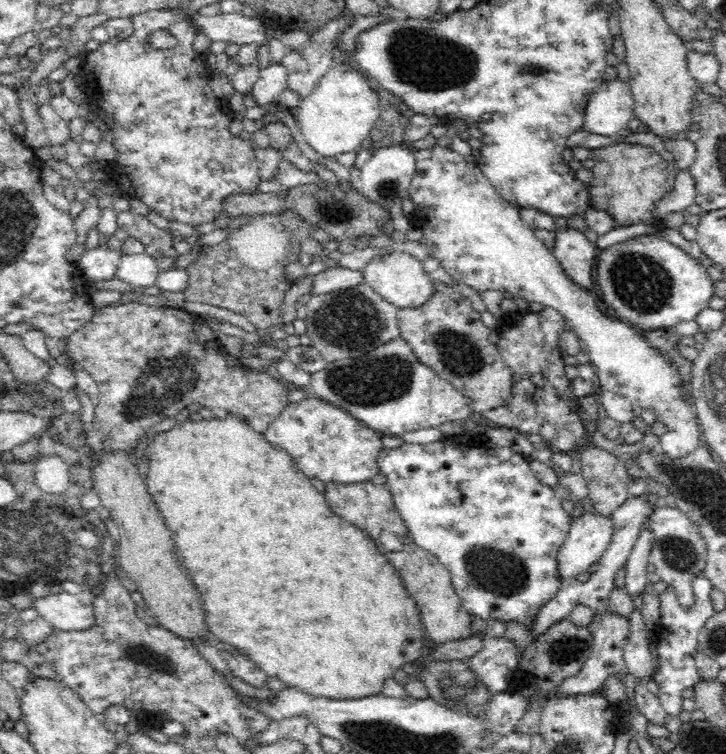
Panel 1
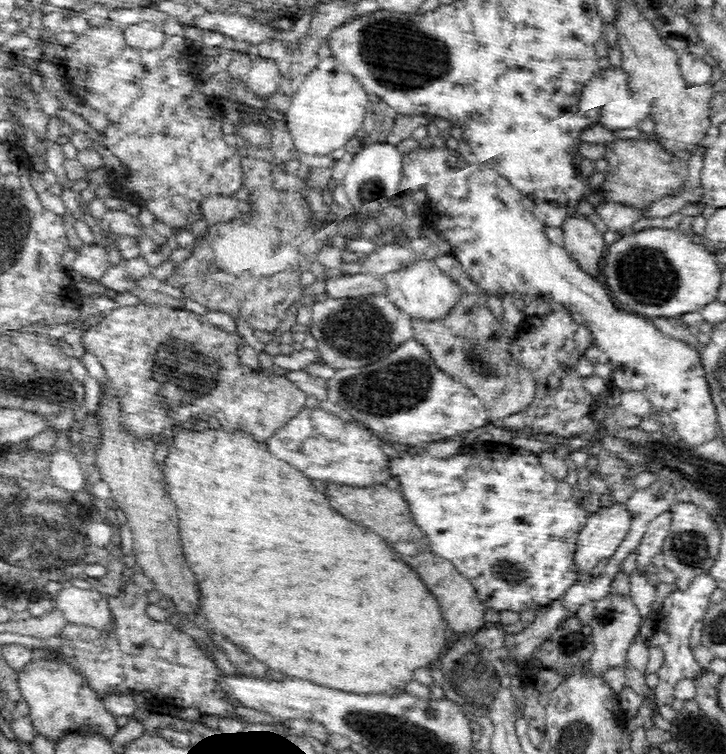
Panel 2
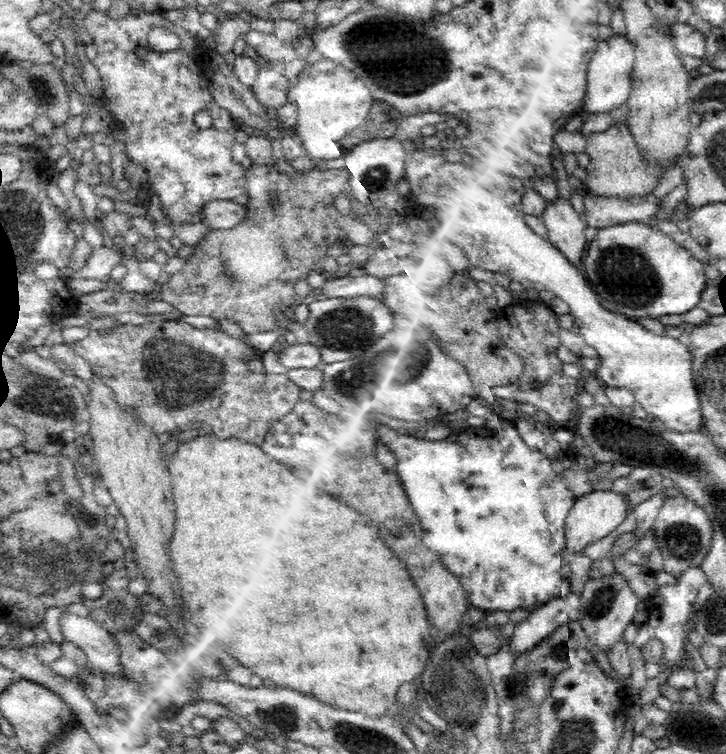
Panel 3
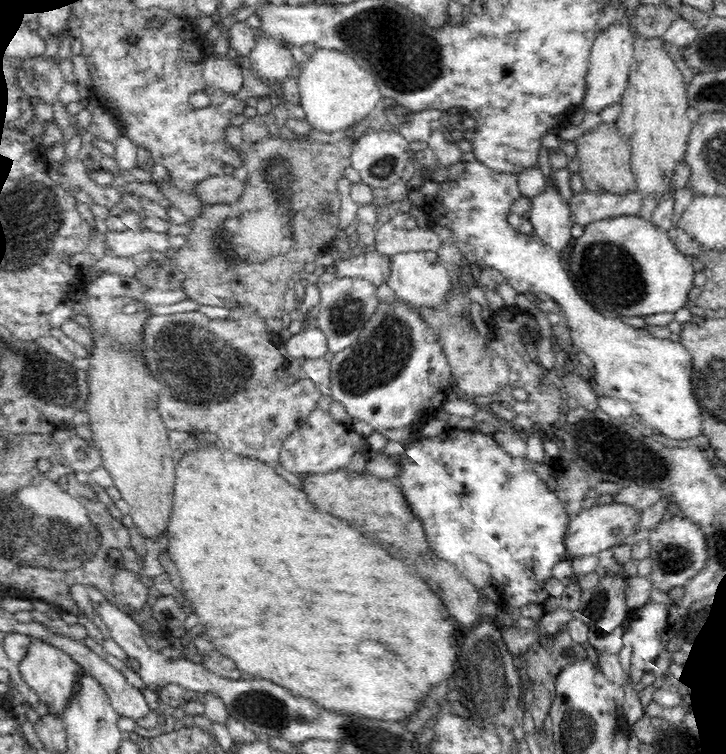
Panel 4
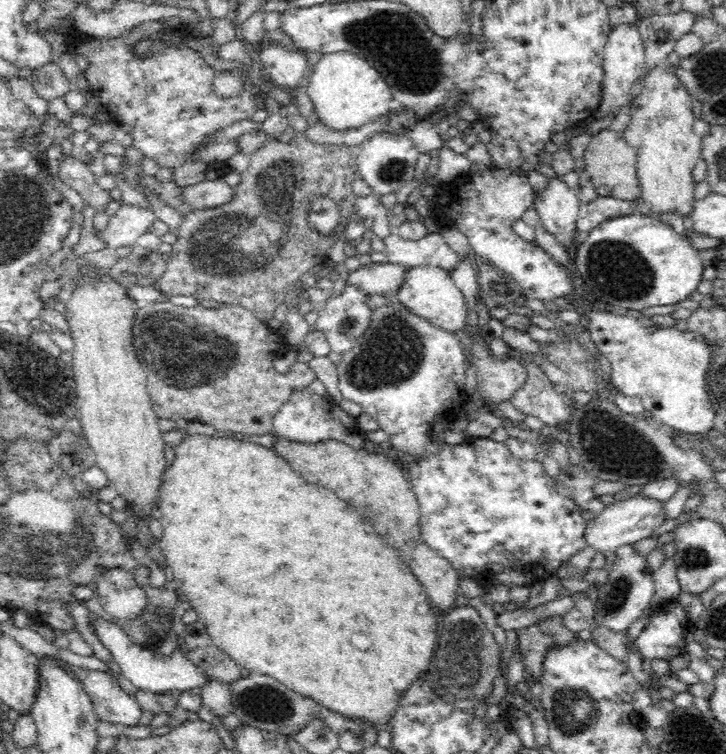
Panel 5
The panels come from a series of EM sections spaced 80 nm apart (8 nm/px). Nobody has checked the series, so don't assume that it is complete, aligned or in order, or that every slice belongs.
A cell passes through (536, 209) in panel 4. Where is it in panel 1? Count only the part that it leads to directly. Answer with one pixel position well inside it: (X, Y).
(575, 253)

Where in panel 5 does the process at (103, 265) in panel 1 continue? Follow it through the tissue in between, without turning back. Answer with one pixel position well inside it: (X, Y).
(126, 225)

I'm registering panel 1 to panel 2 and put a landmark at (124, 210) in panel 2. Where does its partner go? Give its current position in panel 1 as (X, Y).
(135, 205)

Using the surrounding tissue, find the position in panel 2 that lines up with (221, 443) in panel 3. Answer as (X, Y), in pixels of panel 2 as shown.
(226, 441)

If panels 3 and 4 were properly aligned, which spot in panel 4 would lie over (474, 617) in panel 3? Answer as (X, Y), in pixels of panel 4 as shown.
(492, 620)

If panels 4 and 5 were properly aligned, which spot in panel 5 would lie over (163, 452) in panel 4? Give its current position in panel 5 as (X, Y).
(152, 444)

